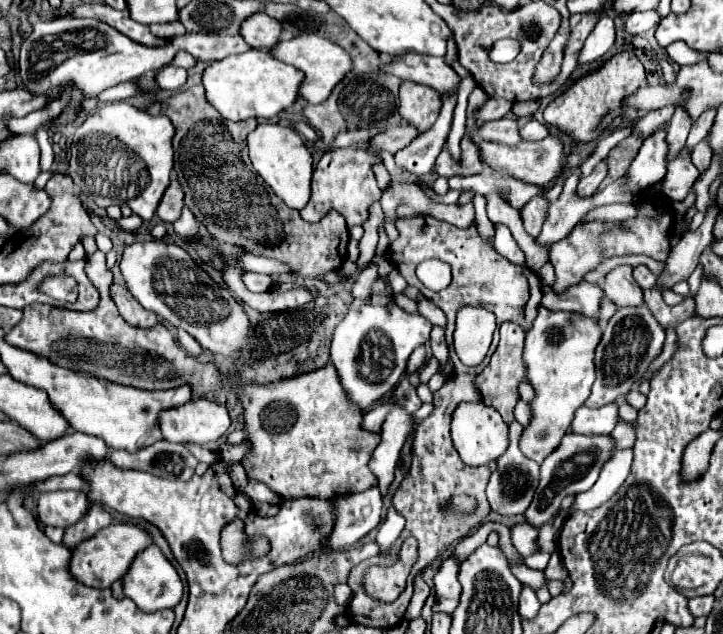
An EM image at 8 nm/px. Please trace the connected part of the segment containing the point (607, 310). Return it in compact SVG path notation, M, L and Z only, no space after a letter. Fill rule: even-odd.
M603 297L601 301L601 309L599 311L599 323L604 326L609 319L615 314L616 307L606 297Z

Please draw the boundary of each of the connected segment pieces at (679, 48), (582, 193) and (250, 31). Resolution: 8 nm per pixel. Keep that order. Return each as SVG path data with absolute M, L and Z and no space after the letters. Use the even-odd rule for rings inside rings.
M671 43L671 47L667 47L667 55L679 65L691 65L691 63L703 61L707 57L705 51L691 51L691 47L687 47L687 43Z
M601 161L589 177L581 179L581 183L577 185L577 195L579 197L591 197L595 193L595 189L599 187L599 183L605 179L605 175L607 175L607 167L605 167L605 161Z
M257 11L251 15L251 19L245 19L243 27L239 27L239 33L253 49L271 49L279 39L281 23L263 11Z

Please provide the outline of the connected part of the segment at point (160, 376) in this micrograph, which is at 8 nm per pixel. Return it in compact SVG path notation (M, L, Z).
M97 251L95 255L87 257L85 273L95 285L95 289L101 293L97 309L89 313L79 313L39 303L27 305L23 309L23 321L15 325L9 331L9 335L5 335L7 343L43 355L57 365L87 371L113 383L131 385L145 391L171 389L179 387L181 383L191 383L195 393L209 393L213 389L219 389L221 375L215 369L215 365L189 357L181 349L175 335L165 325L157 323L151 329L137 329L123 321L115 303L109 297L109 285L113 281L113 273L105 263L103 251Z

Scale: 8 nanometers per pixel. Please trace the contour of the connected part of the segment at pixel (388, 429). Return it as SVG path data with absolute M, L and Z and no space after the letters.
M395 405L382 425L381 443L377 446L369 461L369 468L378 480L382 498L387 495L387 485L395 476L395 465L399 459L399 451L409 435L413 435L417 421L411 413L403 411L403 407Z

